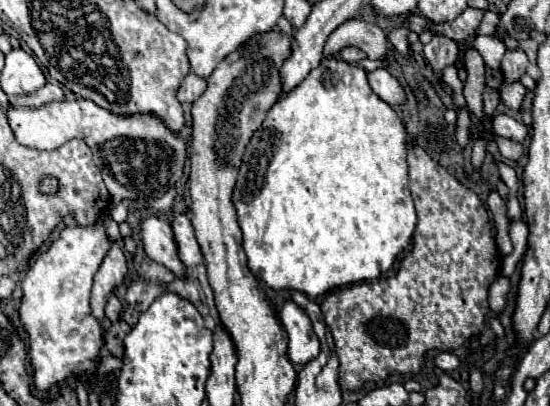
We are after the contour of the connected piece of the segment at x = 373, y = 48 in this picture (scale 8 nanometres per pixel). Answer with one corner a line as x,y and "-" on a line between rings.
347,20
339,28
331,32
327,38
323,56
333,56
339,54
341,48
345,46
357,46
361,48
371,60
381,60
387,54
387,38
383,30
371,22
365,20

